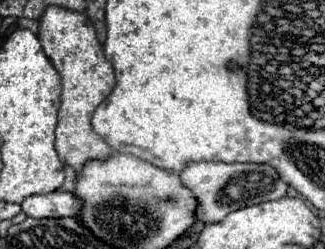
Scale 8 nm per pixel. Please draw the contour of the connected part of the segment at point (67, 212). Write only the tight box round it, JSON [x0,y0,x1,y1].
[21,192,81,218]

